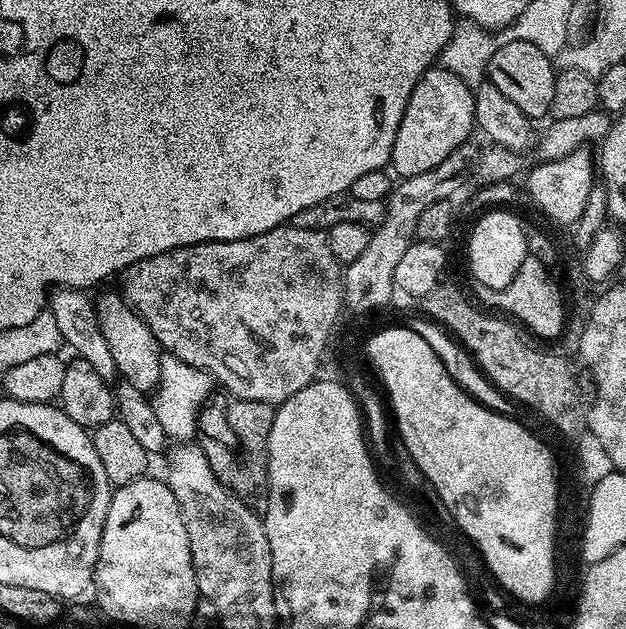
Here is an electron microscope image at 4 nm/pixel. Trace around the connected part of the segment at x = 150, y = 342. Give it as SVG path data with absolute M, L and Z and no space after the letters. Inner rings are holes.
M120 291L105 292L95 300L99 326L103 326L103 336L107 338L107 346L111 350L111 358L115 358L117 375L122 381L129 383L136 390L149 394L156 389L159 382L159 366L163 349L157 343L155 334L151 334L151 326L125 301Z

